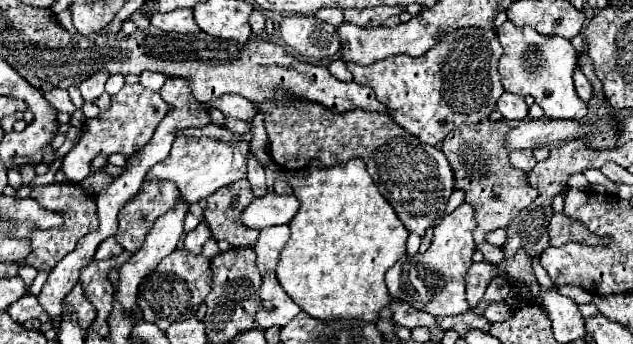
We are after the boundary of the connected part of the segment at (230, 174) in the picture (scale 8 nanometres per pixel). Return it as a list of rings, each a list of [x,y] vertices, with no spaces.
[[[177,137],[171,153],[167,155],[165,161],[153,165],[147,171],[145,183],[151,181],[173,181],[185,203],[199,203],[201,199],[209,197],[217,189],[239,181],[247,175],[247,153],[249,153],[249,143],[239,143],[239,145],[227,145],[217,139],[193,139],[193,137]]]

